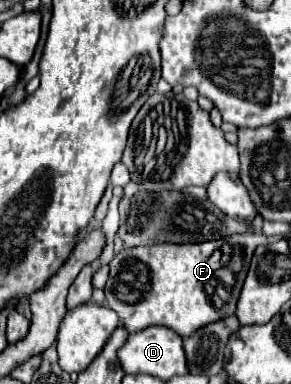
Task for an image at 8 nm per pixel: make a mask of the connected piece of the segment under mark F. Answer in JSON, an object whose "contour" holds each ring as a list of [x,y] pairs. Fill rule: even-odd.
{"contour":[[[234,234],[228,238],[218,238],[200,244],[156,244],[156,246],[136,246],[124,248],[110,262],[112,272],[106,282],[106,304],[116,310],[120,322],[126,330],[140,332],[148,326],[166,326],[178,332],[182,338],[200,330],[200,326],[208,326],[208,322],[216,322],[220,318],[232,316],[236,312],[236,302],[240,298],[240,290],[244,278],[248,274],[250,258],[258,244],[270,242],[264,234]]]}

